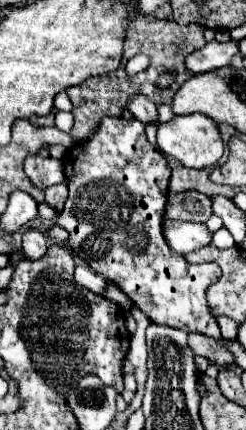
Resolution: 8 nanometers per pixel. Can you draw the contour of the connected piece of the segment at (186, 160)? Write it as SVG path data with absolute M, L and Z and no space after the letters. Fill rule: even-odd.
M189 114L189 116L175 116L165 124L159 124L157 128L157 148L179 160L183 166L189 168L207 168L215 166L217 160L223 156L223 142L219 128L213 120L201 114Z

